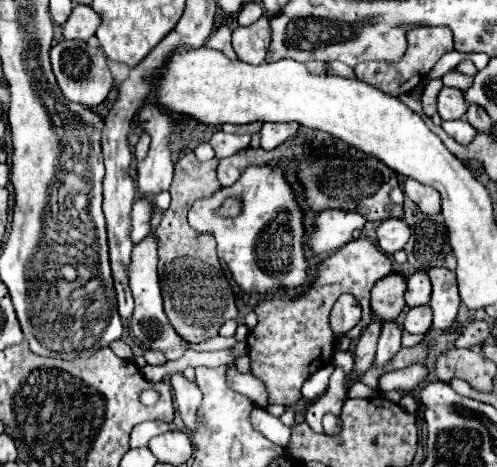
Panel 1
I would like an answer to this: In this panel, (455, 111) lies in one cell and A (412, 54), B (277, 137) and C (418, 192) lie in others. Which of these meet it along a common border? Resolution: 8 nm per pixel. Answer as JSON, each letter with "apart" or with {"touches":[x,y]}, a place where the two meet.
{"A":"apart","B":"apart","C":"apart"}

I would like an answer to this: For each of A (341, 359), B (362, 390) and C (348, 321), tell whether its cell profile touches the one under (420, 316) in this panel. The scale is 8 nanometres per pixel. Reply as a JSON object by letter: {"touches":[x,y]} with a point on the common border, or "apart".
{"A":"apart","B":"apart","C":"apart"}

